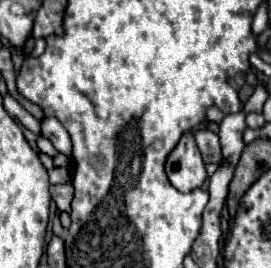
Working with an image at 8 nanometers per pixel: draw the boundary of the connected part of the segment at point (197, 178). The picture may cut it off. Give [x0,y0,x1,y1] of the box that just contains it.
[165,132,205,192]

